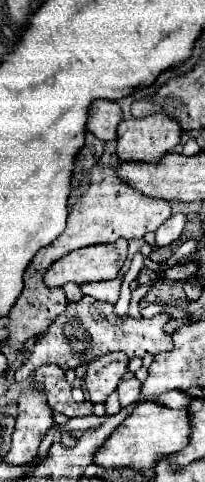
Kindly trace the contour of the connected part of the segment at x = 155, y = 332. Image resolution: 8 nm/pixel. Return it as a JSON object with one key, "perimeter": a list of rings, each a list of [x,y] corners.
{"perimeter":[[[87,296],[85,300],[79,300],[79,302],[73,302],[73,304],[67,304],[67,310],[51,322],[49,330],[41,336],[41,340],[35,344],[29,358],[27,358],[24,364],[29,362],[41,362],[41,364],[55,364],[61,366],[63,370],[67,368],[77,368],[81,364],[89,364],[93,362],[95,358],[103,356],[103,354],[109,354],[109,352],[125,352],[129,358],[143,358],[145,354],[159,354],[159,352],[166,352],[169,349],[169,345],[172,344],[171,334],[165,332],[165,326],[175,320],[171,314],[157,314],[155,318],[141,318],[141,320],[133,320],[129,316],[125,318],[119,318],[115,312],[113,312],[113,306],[107,304],[107,302],[99,302],[91,296]]]}

